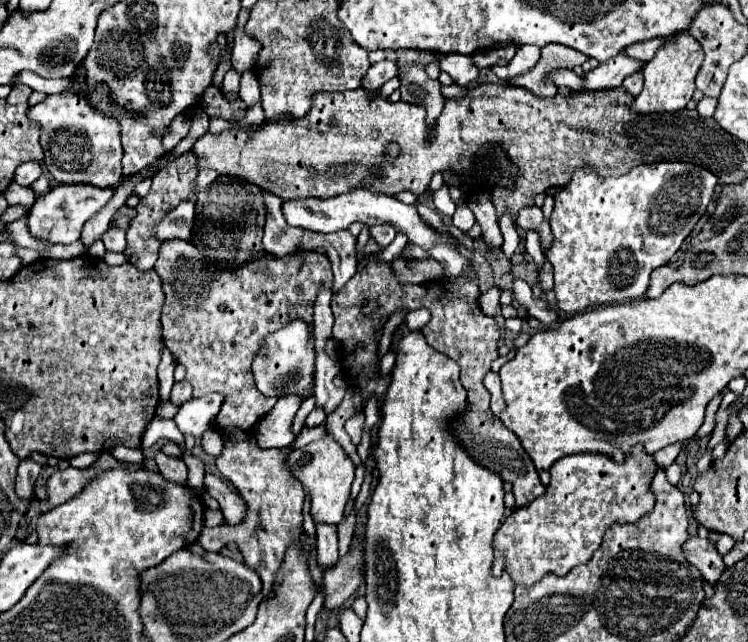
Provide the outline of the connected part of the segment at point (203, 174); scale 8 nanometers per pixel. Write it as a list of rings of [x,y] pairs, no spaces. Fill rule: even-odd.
[[[201,170],[199,172],[199,178],[197,178],[197,188],[195,188],[195,192],[199,192],[201,188],[205,188],[205,186],[209,186],[213,180],[217,180],[221,174],[219,172],[215,172],[215,170]]]

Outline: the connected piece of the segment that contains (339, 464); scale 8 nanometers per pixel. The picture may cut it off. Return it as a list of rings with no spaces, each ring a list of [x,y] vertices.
[[[329,430],[325,434],[307,444],[301,450],[293,450],[289,456],[289,468],[293,476],[311,492],[311,516],[315,522],[325,522],[325,524],[341,524],[345,516],[345,504],[349,500],[349,490],[351,482],[355,478],[355,464],[347,456],[347,452],[333,440]]]

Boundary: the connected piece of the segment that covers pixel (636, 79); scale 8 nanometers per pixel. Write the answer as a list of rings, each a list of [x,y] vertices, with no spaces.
[[[637,72],[637,74],[629,76],[629,78],[625,78],[625,80],[623,80],[623,86],[627,88],[629,94],[637,96],[637,94],[643,90],[643,76],[641,76],[641,72]]]

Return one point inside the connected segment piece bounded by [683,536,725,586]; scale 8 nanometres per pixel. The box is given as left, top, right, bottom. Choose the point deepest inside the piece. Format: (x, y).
(701, 553)

